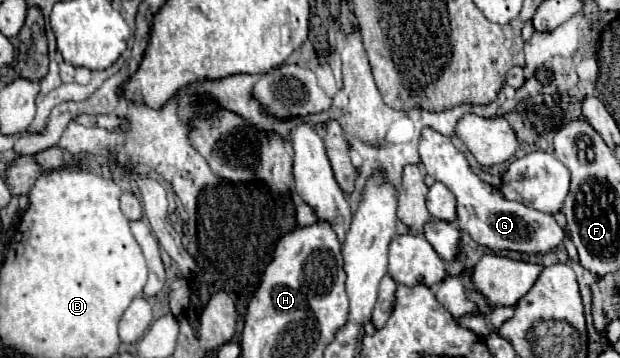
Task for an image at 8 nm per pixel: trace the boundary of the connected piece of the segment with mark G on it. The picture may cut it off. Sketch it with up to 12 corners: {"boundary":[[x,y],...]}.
{"boundary":[[422,132],[426,172],[458,200],[458,228],[494,252],[564,242],[552,214],[508,202],[448,136]]}

